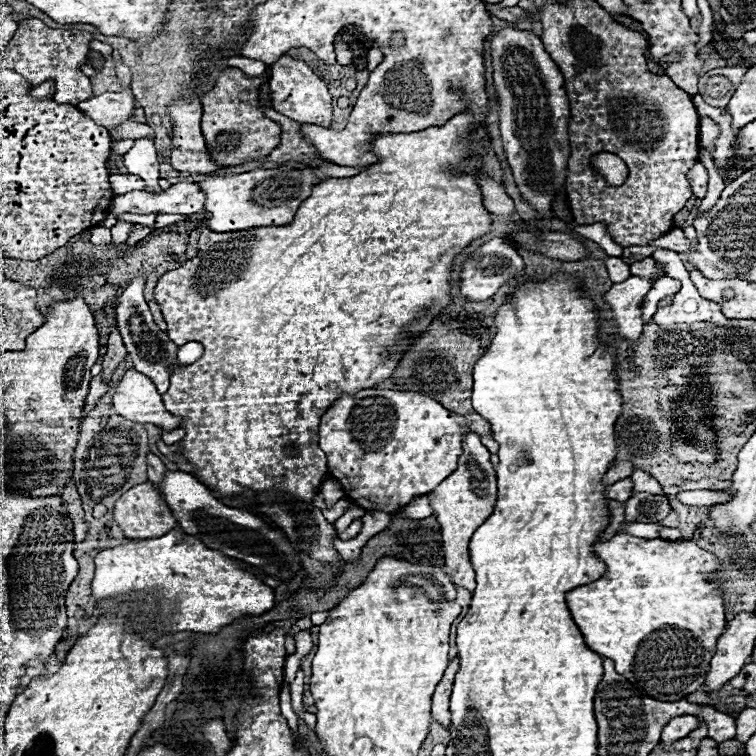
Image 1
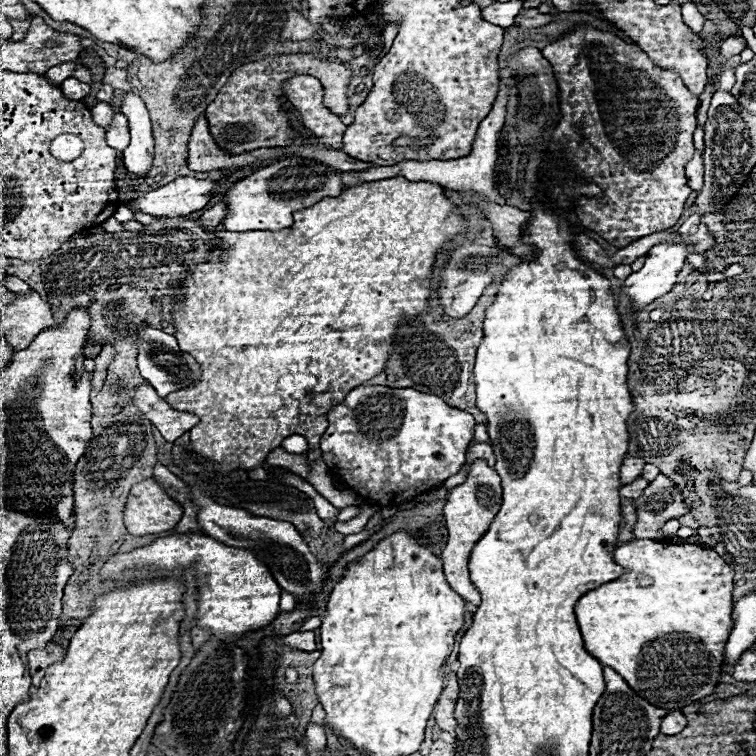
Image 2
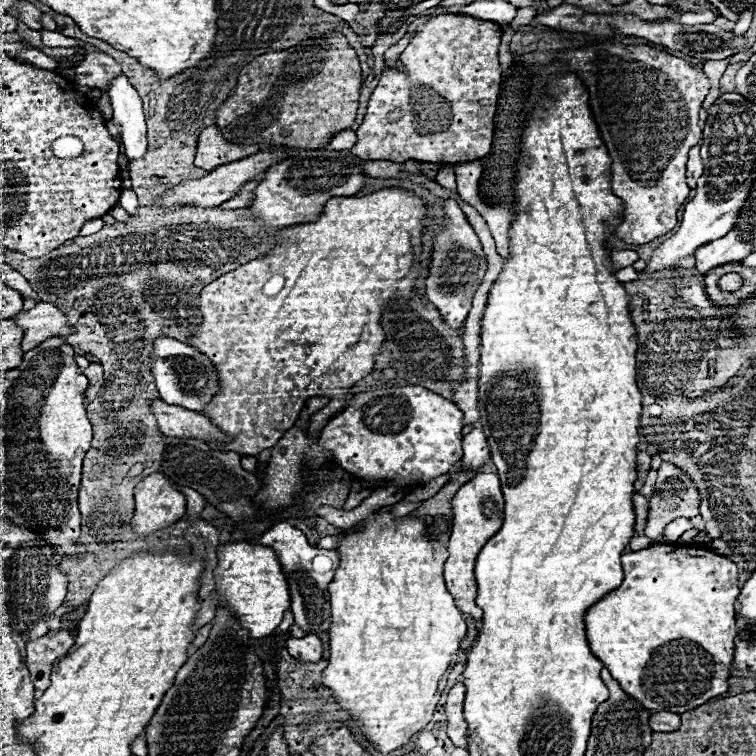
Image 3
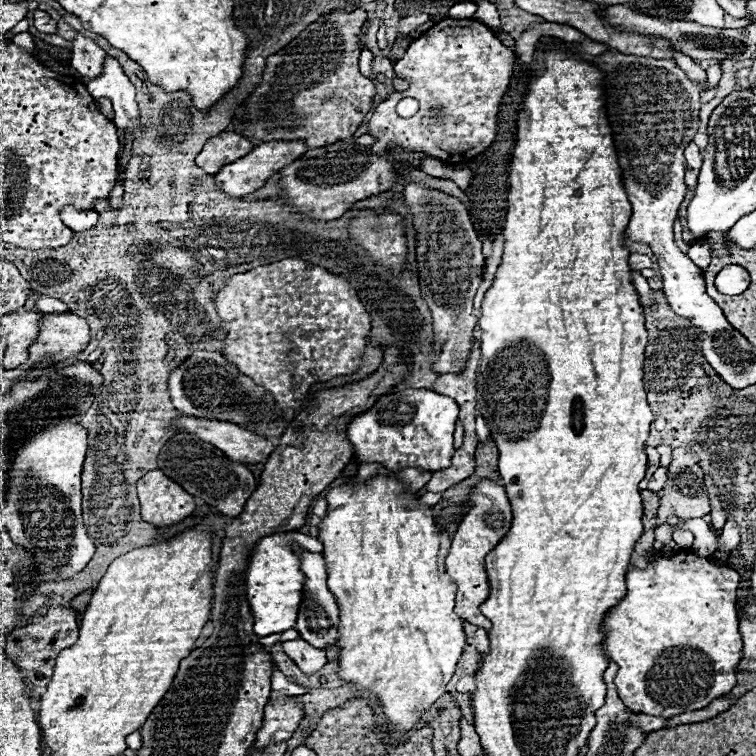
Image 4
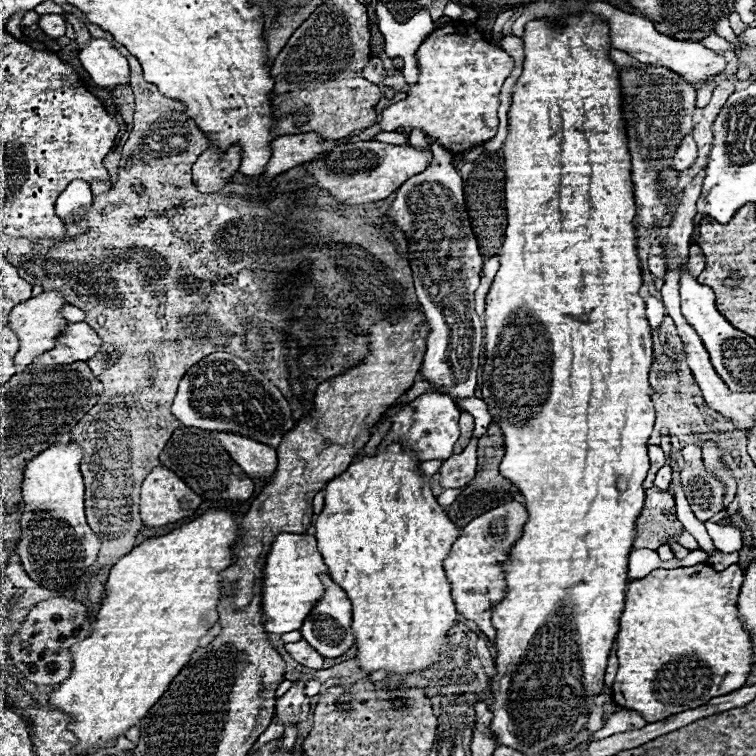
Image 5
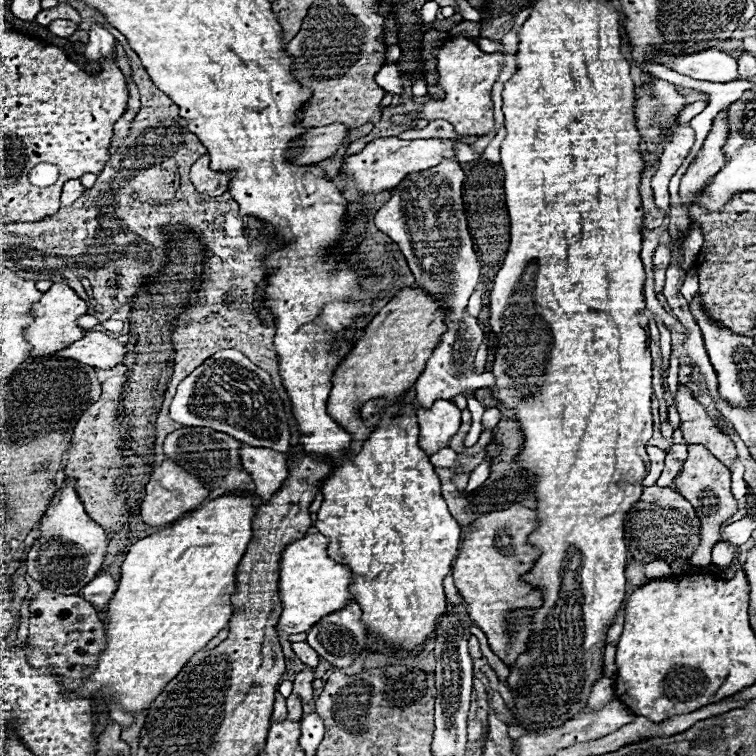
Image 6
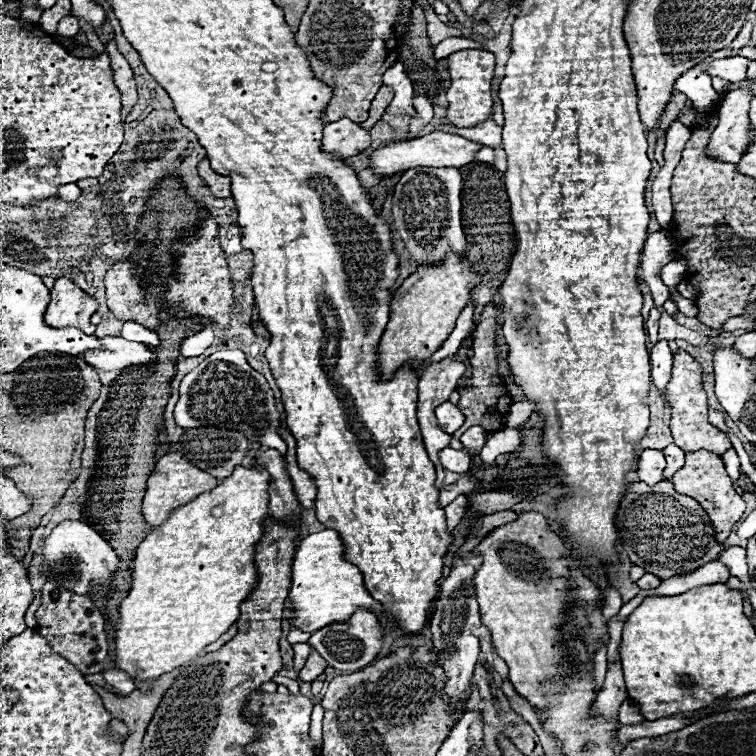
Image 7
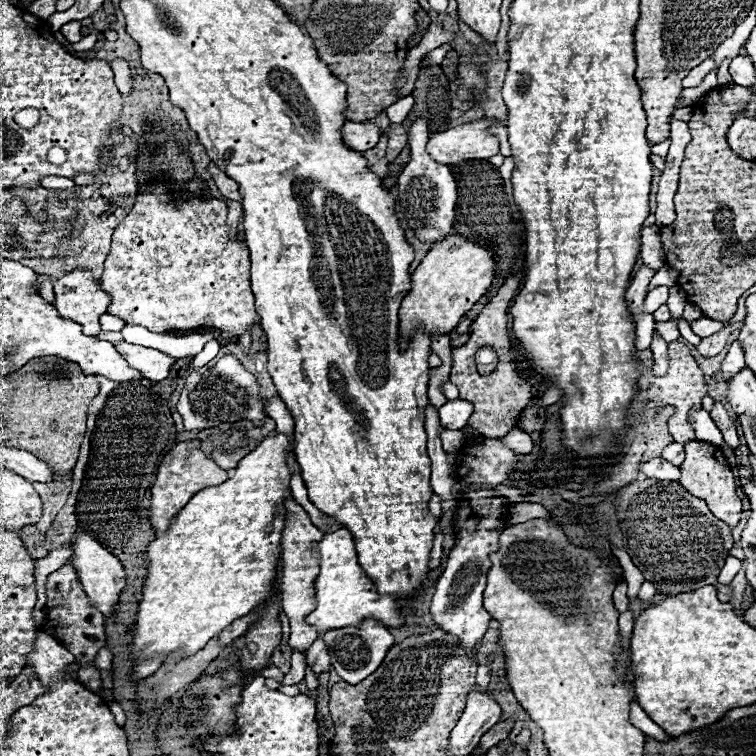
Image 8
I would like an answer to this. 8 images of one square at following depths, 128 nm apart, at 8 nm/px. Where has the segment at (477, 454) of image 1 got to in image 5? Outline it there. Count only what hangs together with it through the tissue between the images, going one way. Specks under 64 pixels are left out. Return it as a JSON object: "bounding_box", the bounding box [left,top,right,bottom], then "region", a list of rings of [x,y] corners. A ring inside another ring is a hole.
{"bounding_box":[444,502,528,642],"region":[[[508,502],[474,518],[462,530],[460,538],[452,546],[450,556],[444,560],[444,568],[452,584],[452,598],[456,602],[456,610],[464,618],[476,622],[490,642],[496,640],[496,628],[490,624],[492,606],[504,600],[504,594],[508,590],[504,582],[504,572],[500,570],[500,562],[508,560],[508,550],[518,542],[524,524],[528,522],[526,518],[528,512],[520,502]]]}

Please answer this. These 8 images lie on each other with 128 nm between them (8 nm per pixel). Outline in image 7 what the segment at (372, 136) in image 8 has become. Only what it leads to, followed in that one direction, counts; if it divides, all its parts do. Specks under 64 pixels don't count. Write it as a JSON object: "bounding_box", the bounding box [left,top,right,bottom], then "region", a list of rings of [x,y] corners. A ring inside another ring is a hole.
{"bounding_box":[322,118,370,158],"region":[[[340,118],[338,122],[326,124],[322,138],[324,150],[340,158],[350,158],[364,152],[370,146],[370,142],[370,132],[348,118]]]}

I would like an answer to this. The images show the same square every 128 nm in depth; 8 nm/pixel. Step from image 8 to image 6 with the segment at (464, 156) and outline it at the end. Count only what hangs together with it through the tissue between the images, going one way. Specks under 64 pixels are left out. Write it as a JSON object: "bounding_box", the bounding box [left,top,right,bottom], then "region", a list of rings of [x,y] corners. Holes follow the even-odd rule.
{"bounding_box":[340,136,456,194],"region":[[[396,136],[376,138],[360,154],[344,158],[340,176],[352,178],[358,184],[362,194],[378,194],[382,190],[394,188],[400,180],[404,180],[412,172],[420,172],[420,170],[426,170],[426,168],[432,168],[432,166],[440,164],[442,158],[456,160],[454,140],[442,140],[442,138],[400,140]]]}

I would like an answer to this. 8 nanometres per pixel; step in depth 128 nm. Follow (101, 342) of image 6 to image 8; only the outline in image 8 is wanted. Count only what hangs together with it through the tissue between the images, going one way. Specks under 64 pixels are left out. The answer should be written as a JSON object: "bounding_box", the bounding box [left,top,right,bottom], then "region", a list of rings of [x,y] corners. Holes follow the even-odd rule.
{"bounding_box":[116,342,176,382],"region":[[[128,342],[116,344],[116,350],[124,356],[124,360],[130,364],[130,368],[140,370],[144,374],[144,378],[148,378],[152,382],[166,380],[172,364],[176,362],[176,358],[172,358],[160,350],[144,348],[144,346],[128,344]]]}

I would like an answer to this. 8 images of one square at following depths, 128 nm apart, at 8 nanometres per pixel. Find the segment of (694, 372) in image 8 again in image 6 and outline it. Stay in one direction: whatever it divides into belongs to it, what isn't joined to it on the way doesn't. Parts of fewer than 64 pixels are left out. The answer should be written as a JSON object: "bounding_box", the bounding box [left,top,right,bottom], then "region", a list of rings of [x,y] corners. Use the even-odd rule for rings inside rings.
{"bounding_box":[674,364,736,468],"region":[[[680,364],[678,390],[674,396],[678,414],[680,414],[678,430],[682,432],[686,446],[702,444],[704,448],[710,450],[710,454],[714,454],[724,466],[730,468],[732,460],[736,458],[734,442],[716,428],[716,424],[708,416],[704,404],[700,404],[696,400],[696,396],[690,388],[686,388],[686,384],[690,384],[690,380],[692,380],[692,372],[694,372],[692,364]]]}

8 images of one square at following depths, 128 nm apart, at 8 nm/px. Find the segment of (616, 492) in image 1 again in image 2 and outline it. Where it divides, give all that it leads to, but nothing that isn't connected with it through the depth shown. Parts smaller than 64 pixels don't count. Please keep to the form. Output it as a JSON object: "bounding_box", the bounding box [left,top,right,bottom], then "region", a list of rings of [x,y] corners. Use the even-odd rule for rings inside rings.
{"bounding_box":[620,478,650,498],"region":[[[638,478],[636,482],[622,486],[622,488],[620,488],[620,496],[622,496],[622,498],[640,498],[640,494],[644,492],[644,488],[646,488],[648,484],[650,484],[650,480]]]}

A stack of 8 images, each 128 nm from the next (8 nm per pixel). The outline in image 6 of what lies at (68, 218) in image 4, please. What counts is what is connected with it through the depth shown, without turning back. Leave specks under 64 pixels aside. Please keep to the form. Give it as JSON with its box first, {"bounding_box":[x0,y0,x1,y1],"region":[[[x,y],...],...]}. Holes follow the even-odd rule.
{"bounding_box":[62,180,84,206],"region":[[[70,180],[64,184],[64,190],[62,190],[62,204],[68,206],[72,204],[76,198],[80,198],[84,192],[84,186],[78,182],[78,180]]]}

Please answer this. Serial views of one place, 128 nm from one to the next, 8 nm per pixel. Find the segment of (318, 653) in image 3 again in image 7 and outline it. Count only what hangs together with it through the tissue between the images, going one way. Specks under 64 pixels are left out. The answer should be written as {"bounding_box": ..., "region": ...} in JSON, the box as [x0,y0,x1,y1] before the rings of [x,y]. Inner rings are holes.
{"bounding_box":[292,644,312,672],"region":[[[294,644],[292,648],[294,648],[294,670],[300,672],[312,650],[310,650],[310,644]]]}

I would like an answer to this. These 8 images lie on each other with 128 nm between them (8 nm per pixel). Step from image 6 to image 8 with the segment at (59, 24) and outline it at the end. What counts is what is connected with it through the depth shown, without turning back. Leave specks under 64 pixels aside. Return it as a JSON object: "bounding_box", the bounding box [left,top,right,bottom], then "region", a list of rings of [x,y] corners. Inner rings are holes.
{"bounding_box":[60,22,82,42],"region":[[[68,22],[60,28],[60,32],[64,34],[64,38],[68,42],[80,42],[82,40],[82,34],[80,34],[80,22]]]}

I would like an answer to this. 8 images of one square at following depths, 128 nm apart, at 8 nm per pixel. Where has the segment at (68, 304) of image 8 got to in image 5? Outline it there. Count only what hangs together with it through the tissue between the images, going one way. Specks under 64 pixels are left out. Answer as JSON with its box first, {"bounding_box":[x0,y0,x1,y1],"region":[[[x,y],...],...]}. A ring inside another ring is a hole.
{"bounding_box":[10,290,68,366],"region":[[[48,290],[42,292],[34,298],[30,298],[28,302],[22,302],[20,306],[16,306],[10,314],[10,324],[12,330],[18,334],[20,338],[20,350],[14,356],[14,362],[20,366],[28,366],[32,364],[40,354],[48,352],[52,346],[56,346],[56,334],[64,332],[64,326],[68,324],[66,318],[62,316],[62,308],[68,304],[66,296],[58,290]]]}

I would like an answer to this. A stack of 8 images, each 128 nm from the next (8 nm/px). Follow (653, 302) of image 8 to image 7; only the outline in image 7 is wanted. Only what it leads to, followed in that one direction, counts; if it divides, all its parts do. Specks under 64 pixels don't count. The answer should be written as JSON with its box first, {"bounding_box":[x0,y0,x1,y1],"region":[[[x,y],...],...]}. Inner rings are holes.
{"bounding_box":[640,230,676,306],"region":[[[660,230],[660,232],[648,234],[648,240],[642,252],[642,262],[640,262],[640,276],[650,286],[654,306],[662,306],[670,296],[668,286],[664,286],[660,278],[660,268],[674,260],[674,250],[676,250],[676,244],[670,232]]]}

